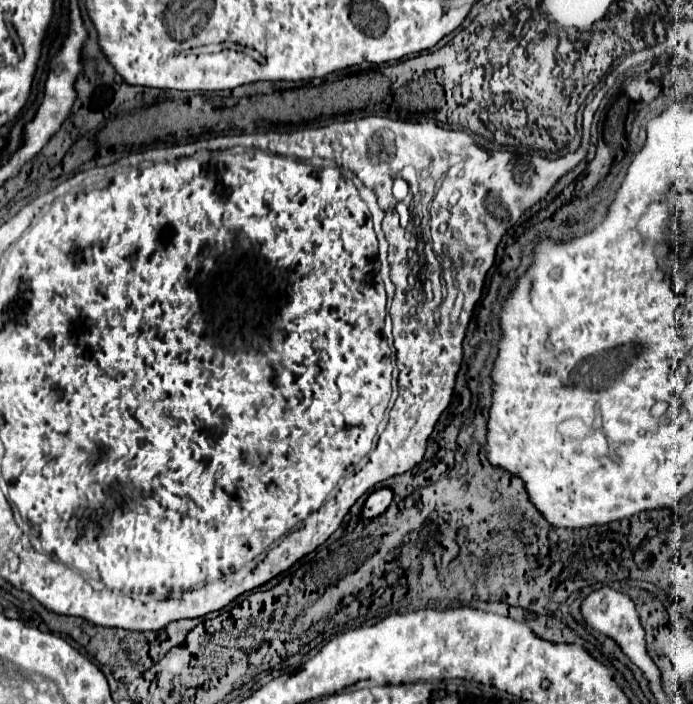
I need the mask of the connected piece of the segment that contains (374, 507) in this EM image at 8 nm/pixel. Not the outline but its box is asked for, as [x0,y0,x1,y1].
[362,488,394,520]

